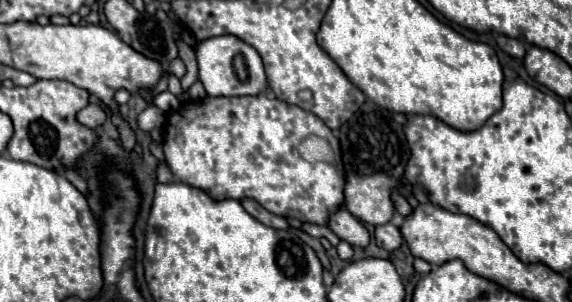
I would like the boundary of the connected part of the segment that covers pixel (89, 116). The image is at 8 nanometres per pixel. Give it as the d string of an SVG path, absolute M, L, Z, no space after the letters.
M88 105L78 113L78 121L86 127L98 127L106 121L106 111L102 105Z

